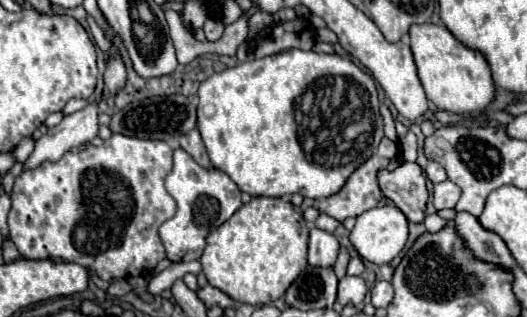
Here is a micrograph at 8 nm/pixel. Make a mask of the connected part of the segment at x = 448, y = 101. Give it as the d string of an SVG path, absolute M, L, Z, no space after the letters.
M414 24L410 26L410 48L418 66L418 76L426 98L446 112L478 114L484 112L496 98L492 70L482 52L464 46L452 36L444 24Z

